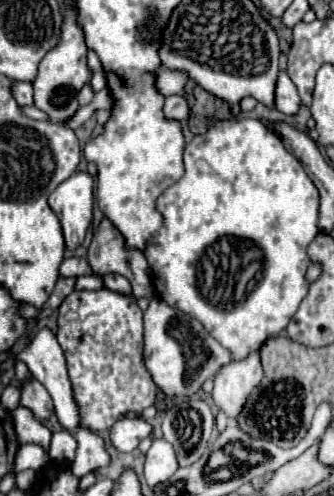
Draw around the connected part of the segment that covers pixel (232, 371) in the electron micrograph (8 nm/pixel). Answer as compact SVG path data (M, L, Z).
M252 353L242 361L232 361L222 367L214 377L214 403L230 419L238 419L244 405L250 399L250 393L260 385L262 365L260 355Z

